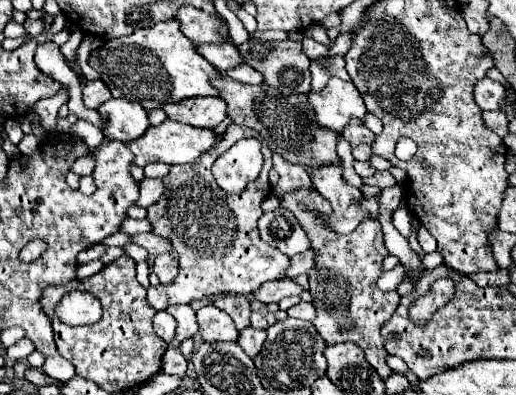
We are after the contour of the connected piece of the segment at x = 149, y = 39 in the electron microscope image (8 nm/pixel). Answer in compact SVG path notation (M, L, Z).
M177 19L155 23L137 29L133 35L105 41L103 47L91 53L89 65L97 69L99 79L109 85L113 97L137 99L145 109L165 107L167 103L177 103L185 97L217 95L217 89L209 81L221 75L217 67L199 55L197 45L181 33Z

